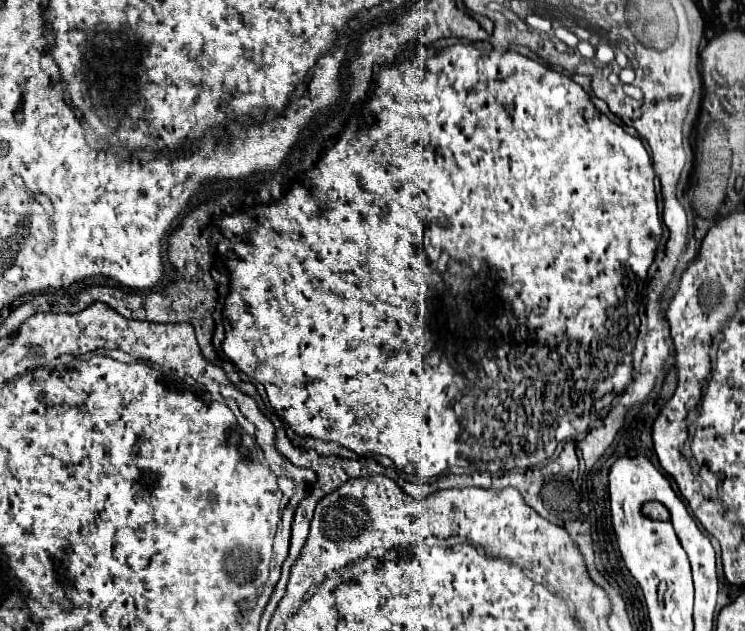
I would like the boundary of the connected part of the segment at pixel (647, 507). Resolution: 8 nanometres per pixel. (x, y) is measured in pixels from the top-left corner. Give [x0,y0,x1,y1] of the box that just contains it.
[641,502,669,520]

